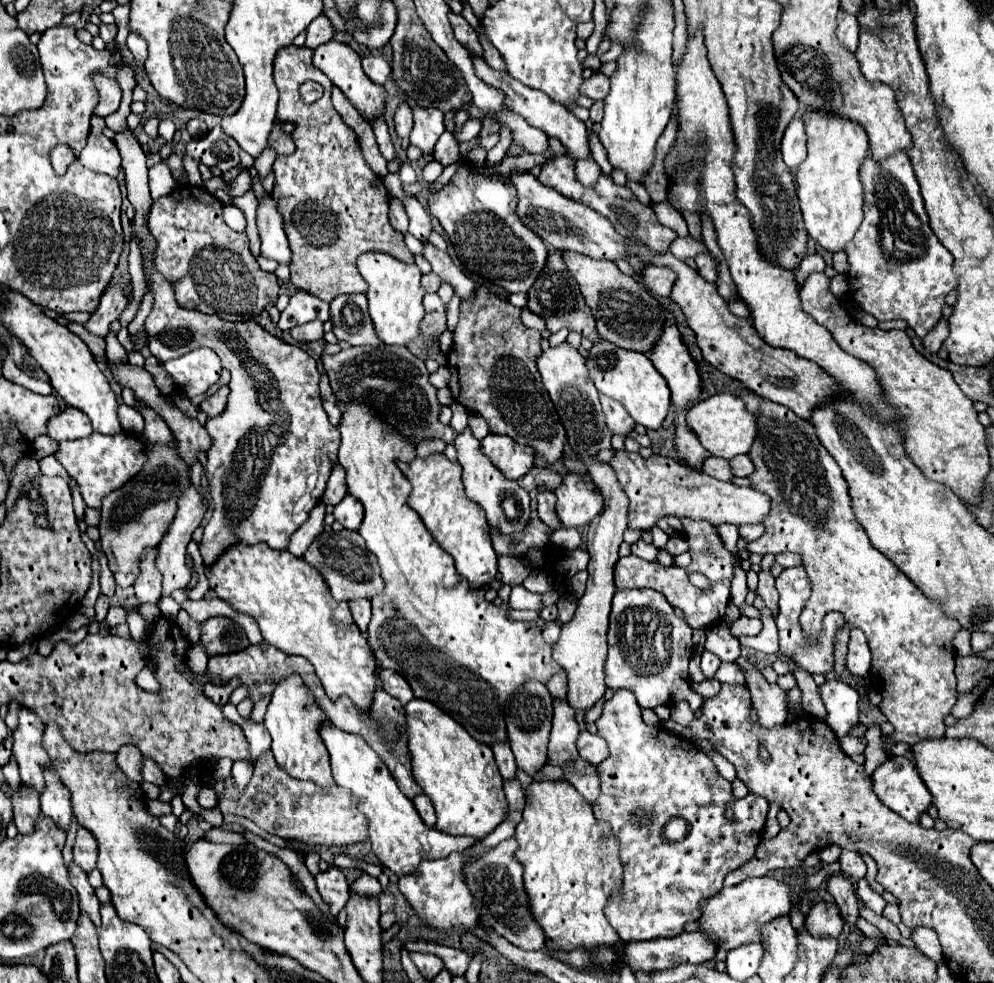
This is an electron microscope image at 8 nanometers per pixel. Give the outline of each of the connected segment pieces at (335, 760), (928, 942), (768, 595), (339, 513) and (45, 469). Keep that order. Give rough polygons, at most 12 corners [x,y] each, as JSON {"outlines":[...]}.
{"outlines":[[[320,734],[336,784],[360,796],[372,852],[392,874],[470,852],[428,828],[360,736]],[[916,928],[912,940],[936,964],[944,962],[938,936],[930,928]],[[766,554],[758,594],[772,612],[778,612],[778,590],[770,566],[776,556]],[[346,494],[334,506],[334,518],[348,530],[358,530],[364,508]],[[49,455],[38,460],[40,471],[50,477],[63,476],[65,468]]]}

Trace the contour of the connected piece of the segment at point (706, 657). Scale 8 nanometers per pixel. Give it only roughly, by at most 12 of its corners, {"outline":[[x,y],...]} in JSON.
{"outline":[[706,650],[702,654],[702,672],[712,678],[720,658]]}

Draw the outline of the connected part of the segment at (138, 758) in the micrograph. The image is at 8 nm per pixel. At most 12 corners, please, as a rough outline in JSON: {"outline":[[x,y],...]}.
{"outline":[[122,746],[116,752],[122,772],[142,784],[144,756],[136,746]]}

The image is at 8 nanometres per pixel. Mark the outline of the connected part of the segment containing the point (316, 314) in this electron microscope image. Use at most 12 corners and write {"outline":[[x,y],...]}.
{"outline":[[298,290],[280,313],[278,328],[328,320],[328,304]]}

